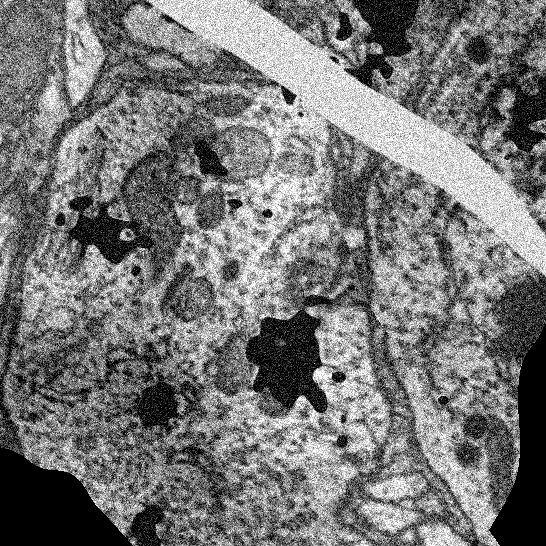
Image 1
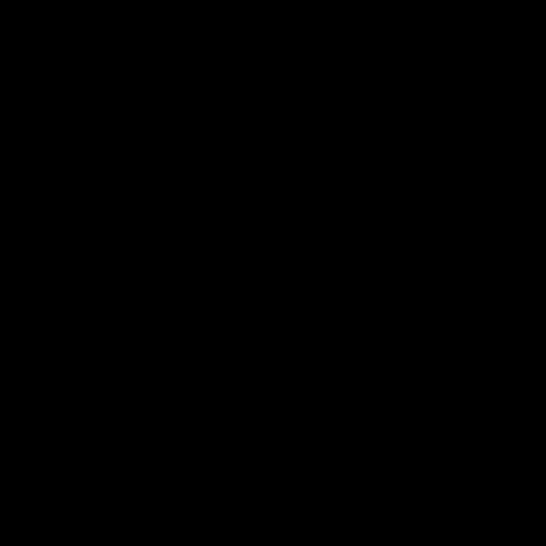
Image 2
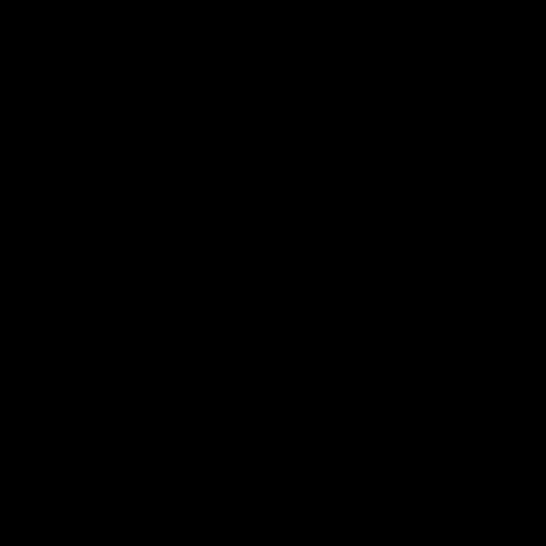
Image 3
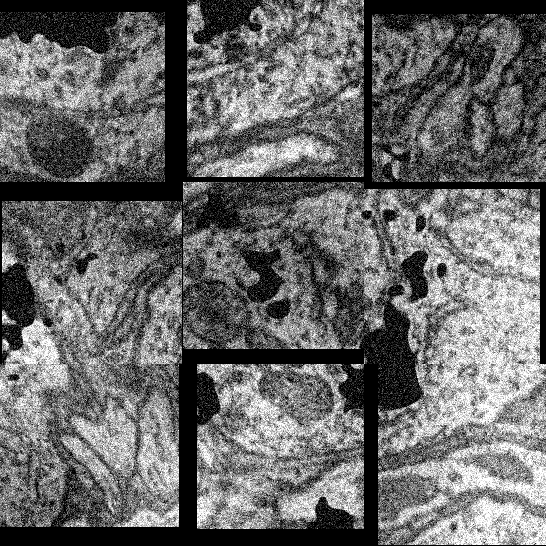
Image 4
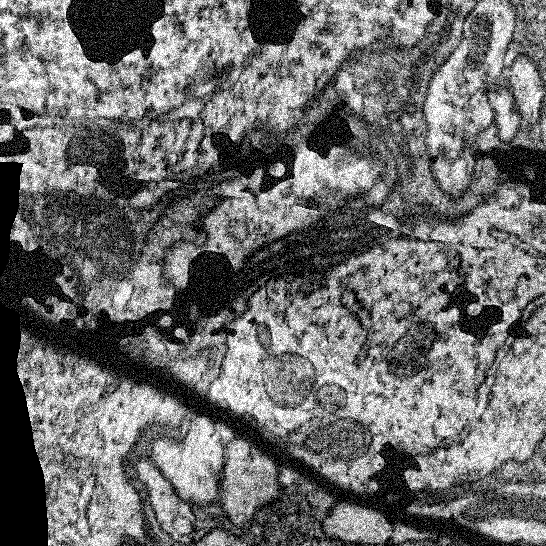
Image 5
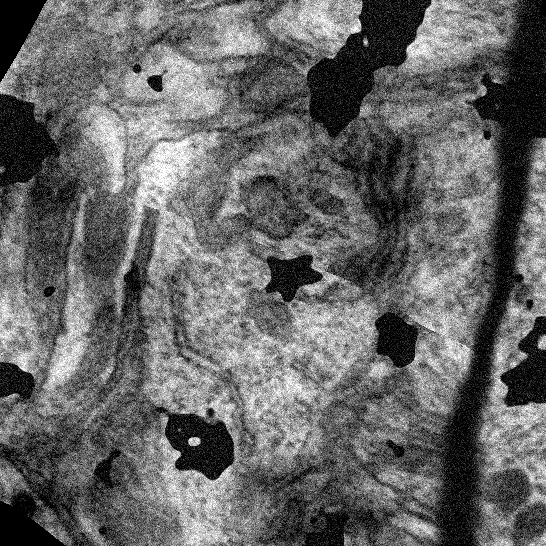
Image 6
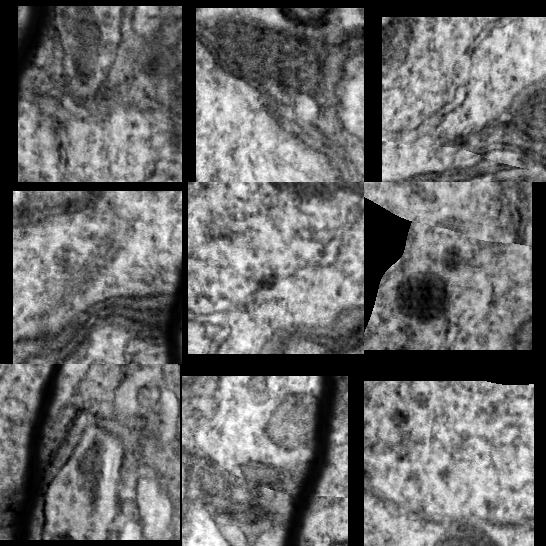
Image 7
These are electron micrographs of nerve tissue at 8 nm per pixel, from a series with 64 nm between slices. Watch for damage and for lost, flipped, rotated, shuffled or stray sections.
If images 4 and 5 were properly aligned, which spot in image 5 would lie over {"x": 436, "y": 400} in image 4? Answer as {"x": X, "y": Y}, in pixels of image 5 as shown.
{"x": 484, "y": 428}

